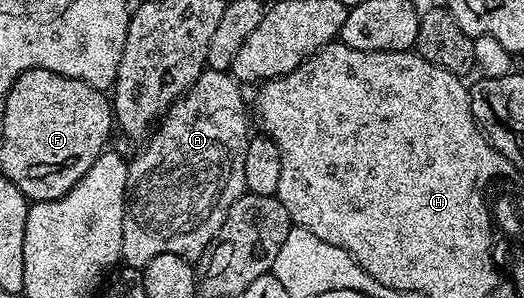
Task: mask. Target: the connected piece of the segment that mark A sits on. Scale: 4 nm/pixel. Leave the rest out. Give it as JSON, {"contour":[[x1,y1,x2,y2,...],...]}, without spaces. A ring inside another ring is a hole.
{"contour":[[205,69,198,77,198,81,194,81,191,89,186,94,181,95,168,108,166,118,151,132,150,138,143,144,143,147,145,146,144,152,136,160,133,158,129,162,128,198,124,205,122,249,120,250,121,260,127,266,143,269,147,267,150,261,154,261,154,257,158,257,162,253,174,253,189,261,199,260,200,256,211,245,212,239,216,236,218,229,222,225,222,221,226,221,226,213,230,213,230,205,234,205,234,201,238,201,241,195,245,194,246,188,244,186,243,173,245,170,246,149,250,140,250,132,248,133,248,119,244,116,244,95,240,90,242,90,241,84,233,79,228,71]]}

